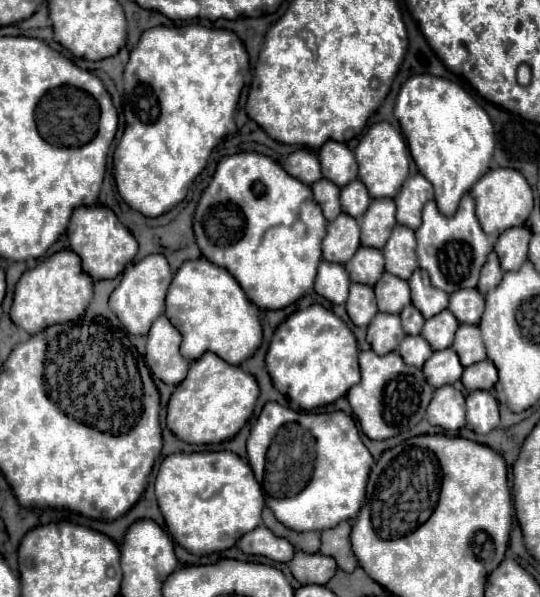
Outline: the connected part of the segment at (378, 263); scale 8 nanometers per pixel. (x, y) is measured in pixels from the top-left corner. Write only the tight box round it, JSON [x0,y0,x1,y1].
[345,247,383,287]

